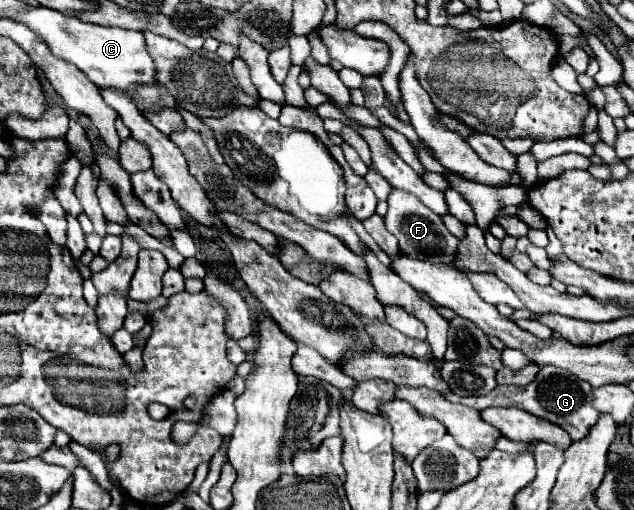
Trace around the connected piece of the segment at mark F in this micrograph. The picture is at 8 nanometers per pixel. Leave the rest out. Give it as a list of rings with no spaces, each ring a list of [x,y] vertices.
[[[392,189],[390,197],[388,197],[388,205],[390,207],[384,217],[386,229],[390,233],[394,233],[400,249],[406,249],[406,253],[414,253],[414,257],[426,257],[426,261],[452,265],[456,247],[458,247],[458,239],[452,233],[448,233],[442,219],[434,211],[426,209],[426,205],[422,205],[418,201],[418,197],[410,195],[406,191],[400,191],[400,189]]]

